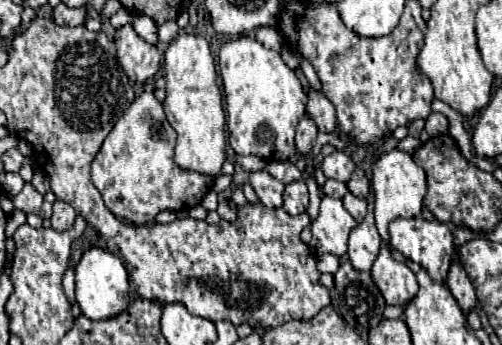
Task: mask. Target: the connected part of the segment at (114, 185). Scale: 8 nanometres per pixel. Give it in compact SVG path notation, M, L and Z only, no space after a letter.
M144 91L116 121L92 161L92 183L116 217L134 225L148 225L160 211L188 211L210 191L212 177L184 171L174 163L174 143L176 131L166 121L162 103L154 93Z

